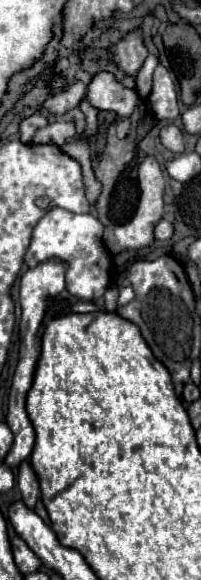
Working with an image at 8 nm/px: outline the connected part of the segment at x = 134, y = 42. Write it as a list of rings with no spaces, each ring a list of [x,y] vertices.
[[[130,32],[124,40],[120,40],[114,46],[114,58],[116,58],[118,66],[122,70],[126,70],[128,74],[138,74],[146,56],[148,56],[148,52],[142,44],[140,32]]]

